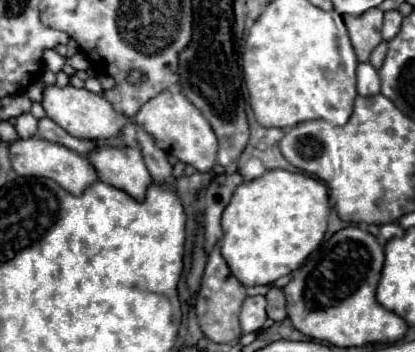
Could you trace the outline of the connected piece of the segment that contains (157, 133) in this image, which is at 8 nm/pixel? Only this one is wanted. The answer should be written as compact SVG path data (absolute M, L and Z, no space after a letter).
M161 91L153 99L141 105L141 109L135 115L135 121L147 129L147 133L153 135L155 143L159 149L165 153L177 157L179 161L185 161L187 165L195 167L197 171L211 171L217 159L217 137L207 125L207 119L187 101L181 93L171 93L171 91Z

